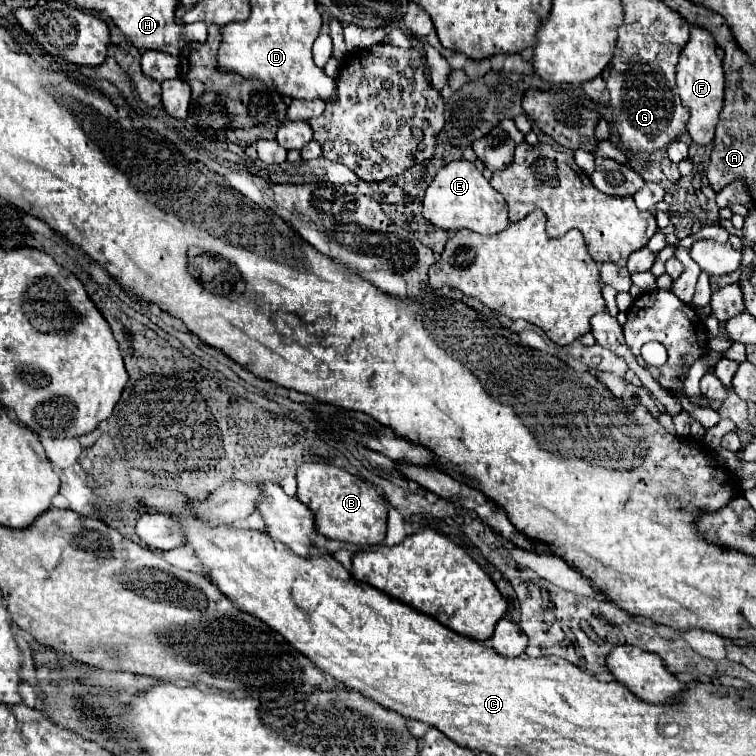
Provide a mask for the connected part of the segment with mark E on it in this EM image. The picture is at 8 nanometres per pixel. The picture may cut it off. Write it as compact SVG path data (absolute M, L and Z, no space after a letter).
M450 161L430 181L424 197L424 217L446 231L470 229L482 235L494 235L504 231L508 221L508 205L504 197L484 179L484 175L468 161Z

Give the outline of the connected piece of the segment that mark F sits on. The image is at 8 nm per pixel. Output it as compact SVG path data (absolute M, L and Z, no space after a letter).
M698 25L690 27L690 39L680 53L680 61L676 65L676 81L678 81L678 95L690 109L688 133L694 143L706 145L714 137L714 129L718 123L718 113L724 103L724 73L722 61L716 55L716 41L708 29Z

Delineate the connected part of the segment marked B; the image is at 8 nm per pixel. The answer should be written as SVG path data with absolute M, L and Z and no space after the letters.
M316 461L300 465L296 477L298 477L296 497L312 511L314 525L326 539L336 539L360 547L370 547L384 541L388 505L370 483L358 479L356 475L350 475L340 467Z

